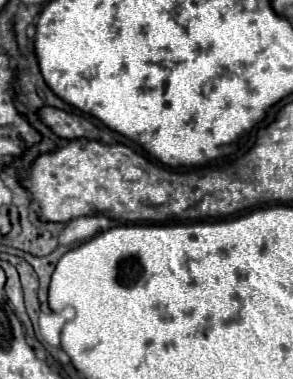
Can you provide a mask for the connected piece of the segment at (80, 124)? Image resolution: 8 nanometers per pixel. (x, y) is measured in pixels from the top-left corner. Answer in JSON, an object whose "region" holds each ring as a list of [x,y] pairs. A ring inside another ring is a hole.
{"region":[[[44,106],[44,108],[38,110],[38,116],[60,138],[66,138],[66,140],[94,138],[92,136],[94,126],[86,118],[82,118],[78,114],[70,114],[70,112],[52,108],[52,106]]]}

